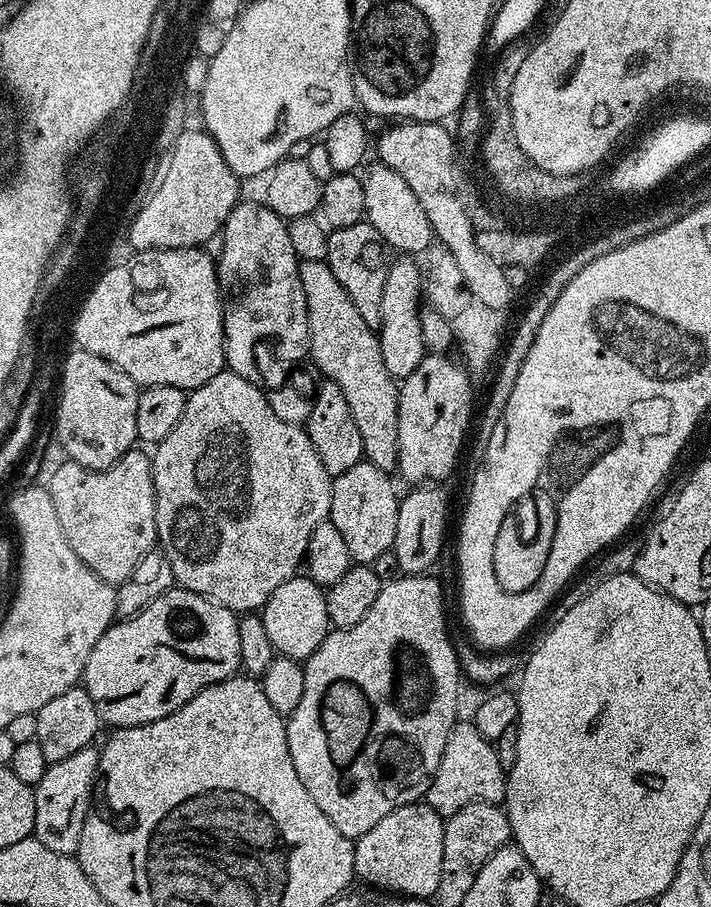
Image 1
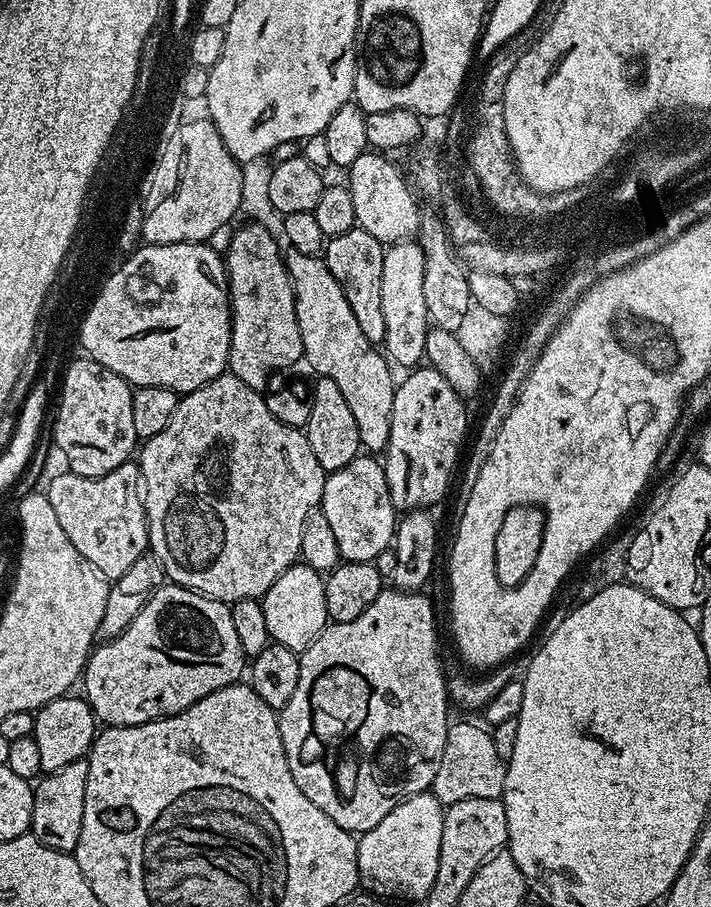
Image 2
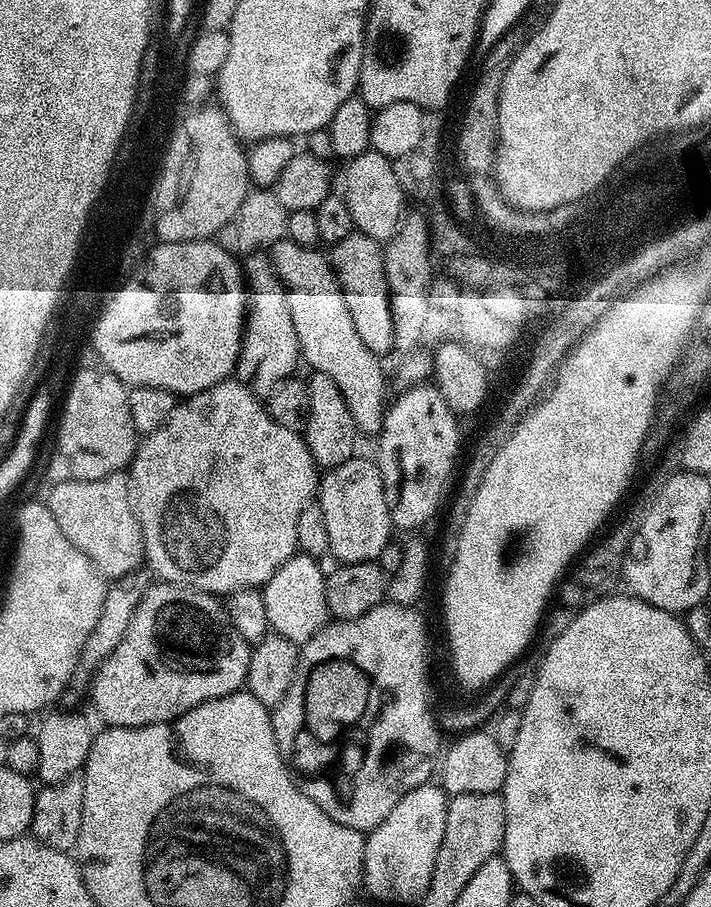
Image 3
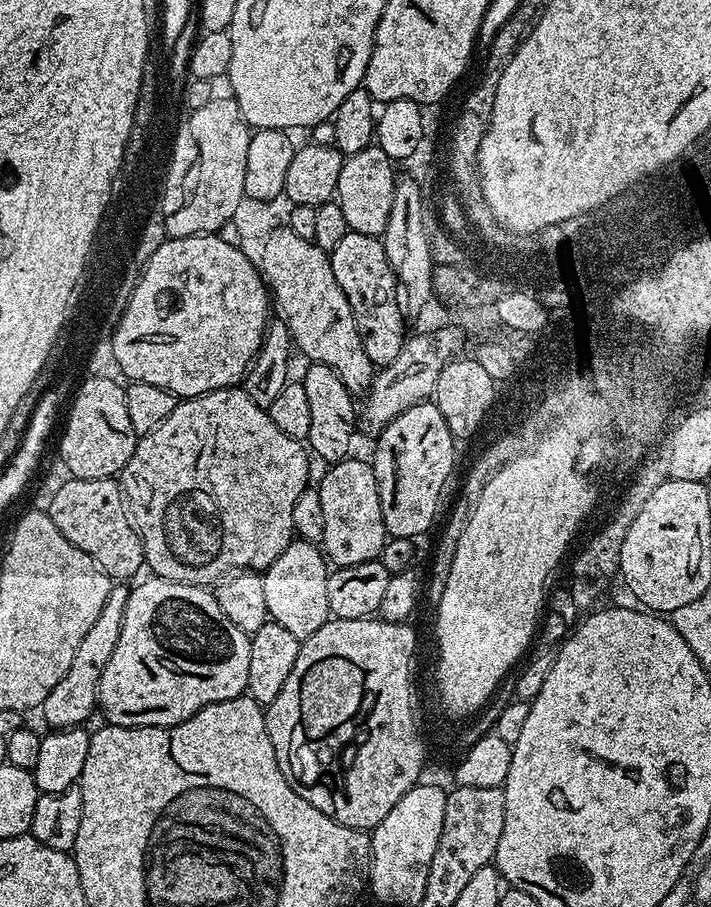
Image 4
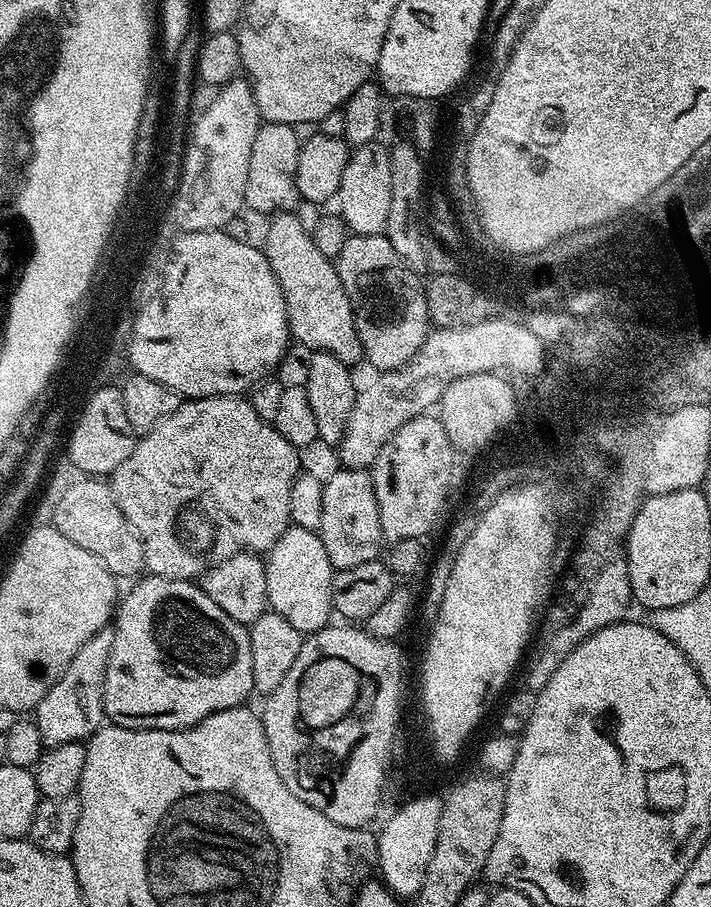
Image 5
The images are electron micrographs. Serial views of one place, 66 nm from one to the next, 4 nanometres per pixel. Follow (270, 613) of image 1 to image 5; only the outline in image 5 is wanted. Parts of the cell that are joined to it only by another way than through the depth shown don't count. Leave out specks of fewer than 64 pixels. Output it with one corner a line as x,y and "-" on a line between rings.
289,526
266,553
266,590
271,611
282,614
290,626
301,630
323,628
333,615
330,586
334,571
319,531

